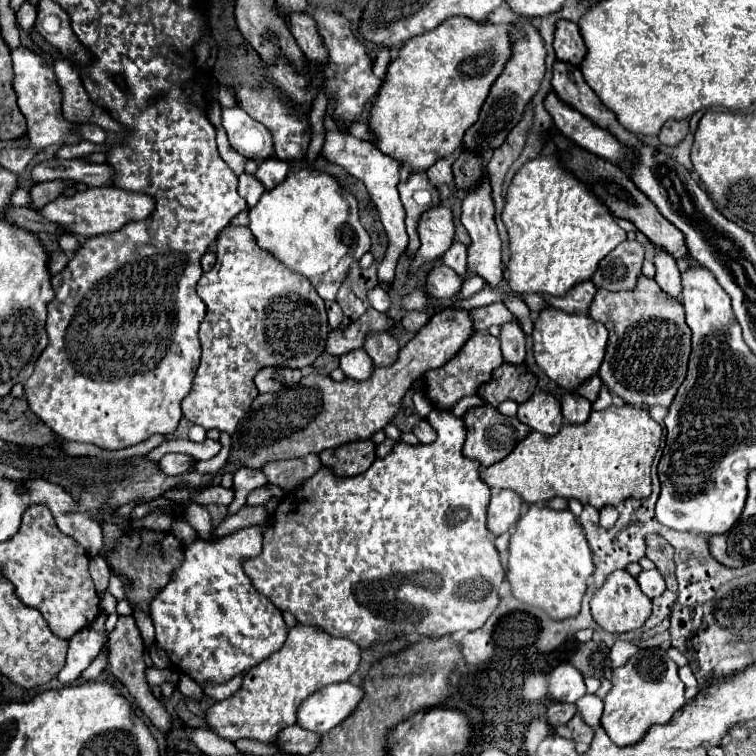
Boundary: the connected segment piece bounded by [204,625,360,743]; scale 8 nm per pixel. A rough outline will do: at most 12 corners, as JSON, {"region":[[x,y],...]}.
{"region":[[296,625],[208,707],[210,731],[274,743],[306,697],[348,681],[360,649]]}

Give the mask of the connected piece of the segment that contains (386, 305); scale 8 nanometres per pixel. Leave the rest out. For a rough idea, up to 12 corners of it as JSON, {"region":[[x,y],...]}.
{"region":[[374,287],[370,291],[370,305],[386,313],[392,299],[386,289]]}

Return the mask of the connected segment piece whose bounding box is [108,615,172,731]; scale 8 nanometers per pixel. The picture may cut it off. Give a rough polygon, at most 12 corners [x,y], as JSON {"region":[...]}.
{"region":[[132,615],[110,633],[112,675],[160,729],[172,717],[144,679],[144,643]]}

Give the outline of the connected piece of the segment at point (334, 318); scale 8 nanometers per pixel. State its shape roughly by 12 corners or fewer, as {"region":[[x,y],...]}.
{"region":[[328,301],[328,323],[338,329],[342,323],[342,309],[336,301]]}

